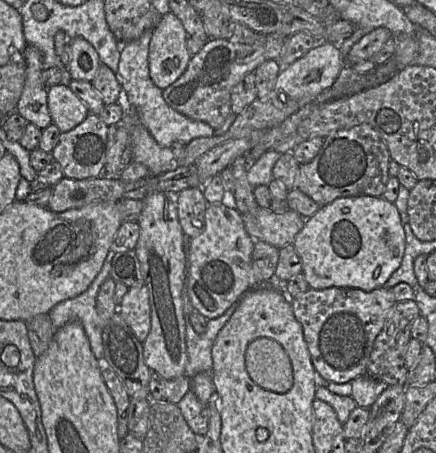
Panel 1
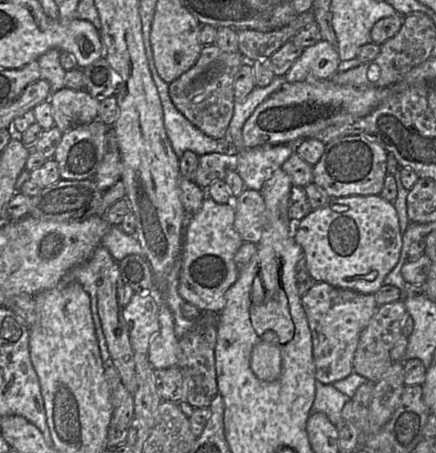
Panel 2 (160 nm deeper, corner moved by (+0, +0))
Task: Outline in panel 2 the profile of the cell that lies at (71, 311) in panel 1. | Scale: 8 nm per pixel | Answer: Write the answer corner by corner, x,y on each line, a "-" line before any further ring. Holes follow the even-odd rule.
100,245
85,262
70,269
60,281
60,283
80,283
83,289
88,293
95,333
103,362
108,361
110,355
97,310
97,287
103,271
115,262
110,252

